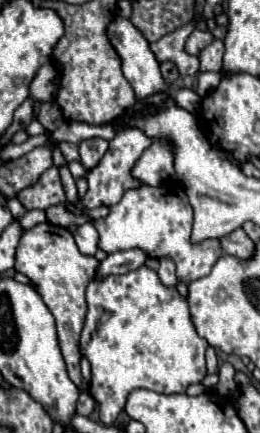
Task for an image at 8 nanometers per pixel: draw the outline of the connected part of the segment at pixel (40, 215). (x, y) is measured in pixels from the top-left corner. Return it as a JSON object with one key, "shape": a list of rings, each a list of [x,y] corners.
{"shape":[[[29,210],[29,212],[19,220],[19,224],[21,224],[25,230],[27,230],[27,228],[33,228],[33,226],[37,226],[37,224],[41,224],[41,222],[47,222],[43,210]]]}

